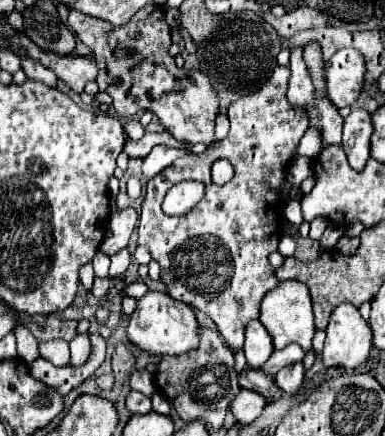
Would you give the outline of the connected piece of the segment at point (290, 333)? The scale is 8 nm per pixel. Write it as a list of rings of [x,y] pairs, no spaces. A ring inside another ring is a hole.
[[[286,281],[278,283],[266,297],[262,299],[260,305],[260,321],[266,327],[266,331],[274,339],[274,347],[282,349],[288,343],[298,343],[302,345],[304,351],[312,349],[312,337],[314,337],[314,317],[312,317],[312,303],[310,303],[310,293],[306,285],[298,281]]]

